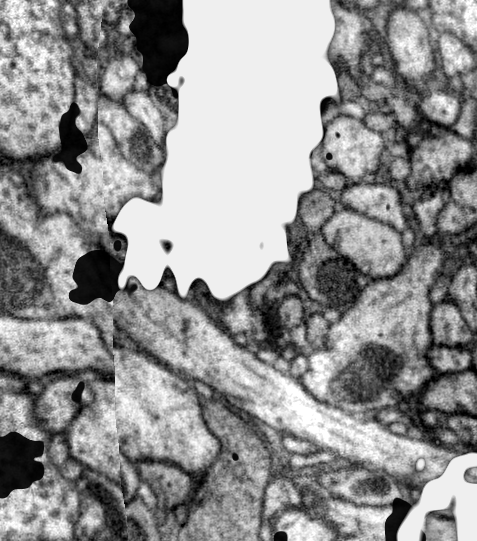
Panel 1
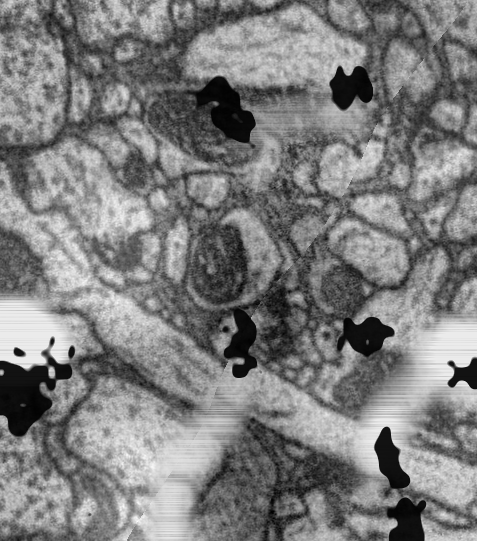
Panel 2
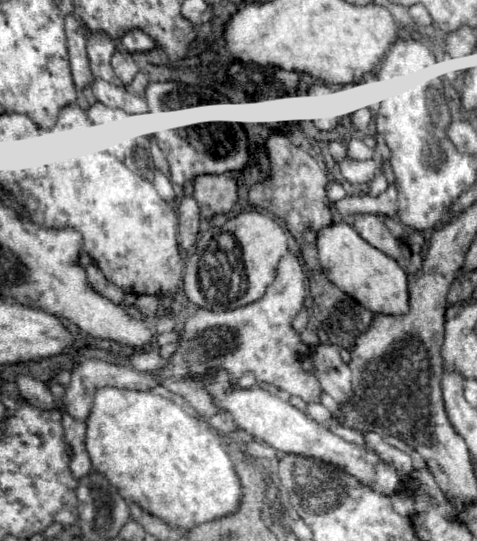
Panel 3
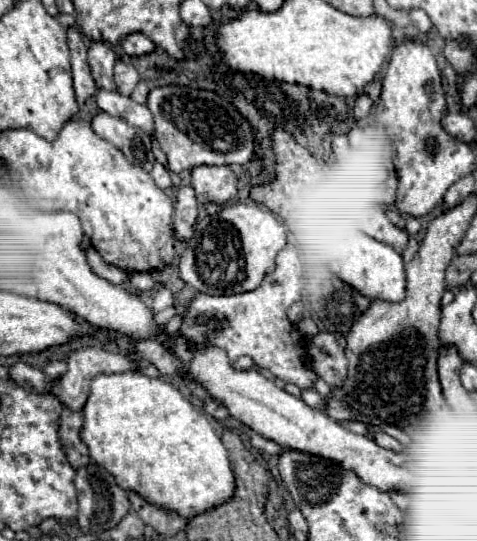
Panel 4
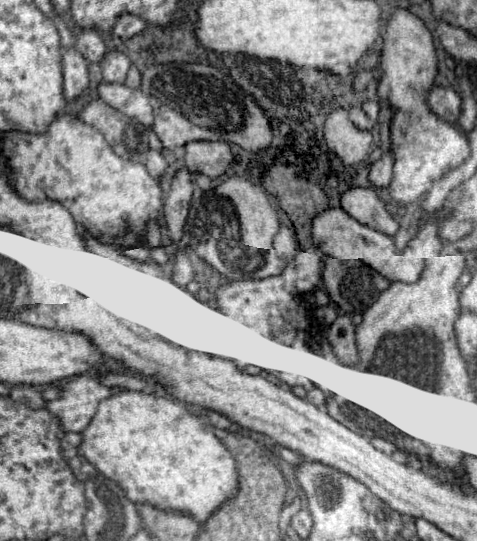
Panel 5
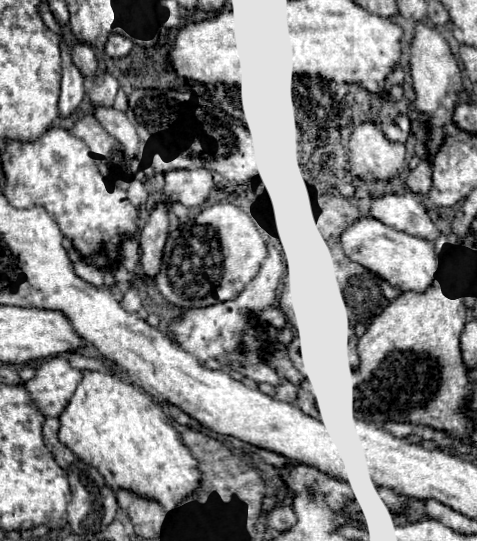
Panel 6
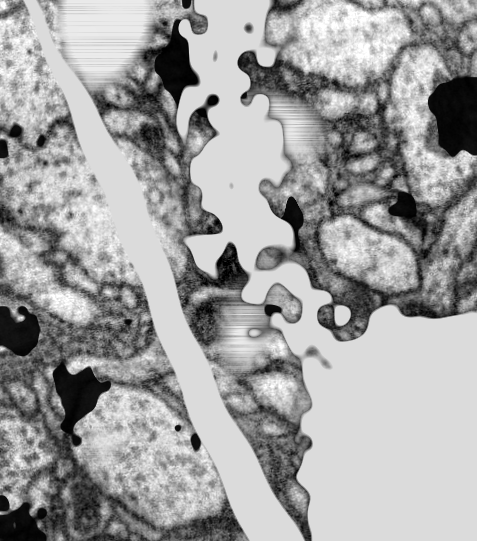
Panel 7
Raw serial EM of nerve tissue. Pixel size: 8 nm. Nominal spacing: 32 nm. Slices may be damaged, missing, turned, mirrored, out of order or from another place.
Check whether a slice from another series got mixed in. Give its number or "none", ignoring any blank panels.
none

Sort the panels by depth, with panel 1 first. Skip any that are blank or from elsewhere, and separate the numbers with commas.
1, 2, 6, 5, 4, 3, 7

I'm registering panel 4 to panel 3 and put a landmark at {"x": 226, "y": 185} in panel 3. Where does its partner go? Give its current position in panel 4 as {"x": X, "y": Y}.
{"x": 224, "y": 177}

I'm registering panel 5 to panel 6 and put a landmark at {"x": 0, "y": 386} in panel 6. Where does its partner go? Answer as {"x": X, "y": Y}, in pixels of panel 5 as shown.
{"x": 20, "y": 405}

